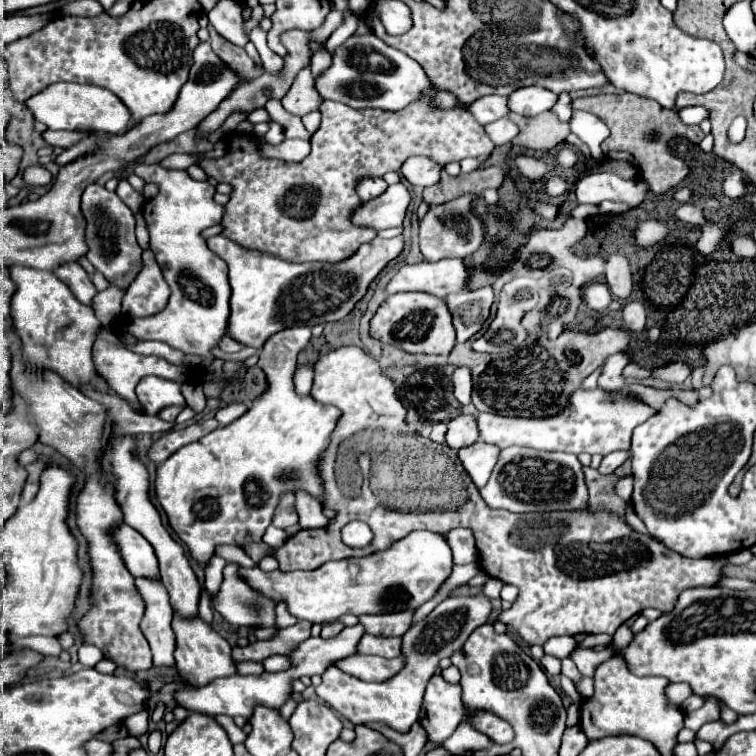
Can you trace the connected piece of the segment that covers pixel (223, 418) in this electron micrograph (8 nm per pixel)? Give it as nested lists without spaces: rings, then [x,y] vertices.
[[[239,402],[239,404],[229,404],[229,406],[225,406],[225,408],[220,408],[215,418],[221,426],[227,426],[227,424],[235,422],[237,418],[241,418],[245,412],[247,412],[247,406]]]

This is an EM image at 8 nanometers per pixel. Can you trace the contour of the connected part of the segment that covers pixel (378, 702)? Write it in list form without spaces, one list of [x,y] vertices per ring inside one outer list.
[[[489,578],[483,596],[473,596],[473,598],[447,598],[443,600],[423,622],[411,626],[407,634],[403,636],[403,650],[407,654],[407,664],[405,668],[389,678],[387,682],[371,684],[365,680],[359,680],[355,676],[345,674],[337,666],[331,666],[325,676],[321,676],[321,684],[315,688],[317,696],[327,702],[335,712],[351,720],[353,724],[367,724],[367,722],[381,722],[387,724],[389,728],[405,734],[409,732],[413,722],[419,718],[425,686],[429,678],[437,672],[439,660],[443,656],[451,656],[455,650],[463,646],[467,636],[481,624],[487,622],[491,614],[491,598],[499,598],[499,592],[503,588],[503,582],[497,578]]]

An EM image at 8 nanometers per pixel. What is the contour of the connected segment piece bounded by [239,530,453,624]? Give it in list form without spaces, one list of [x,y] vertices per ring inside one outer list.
[[[413,530],[387,550],[357,558],[353,562],[325,562],[311,572],[263,572],[261,568],[239,568],[239,576],[275,604],[285,602],[291,616],[313,624],[327,624],[343,614],[391,614],[415,610],[431,600],[453,570],[453,554],[447,540],[437,532]]]

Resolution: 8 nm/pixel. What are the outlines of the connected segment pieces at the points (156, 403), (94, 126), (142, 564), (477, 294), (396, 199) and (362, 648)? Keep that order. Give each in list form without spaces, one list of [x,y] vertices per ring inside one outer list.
[[[157,376],[143,378],[137,388],[137,398],[145,408],[145,414],[157,416],[167,406],[185,406],[181,385]]]
[[[55,82],[43,88],[39,94],[33,94],[31,100],[25,102],[33,112],[35,120],[43,122],[49,130],[95,130],[95,132],[121,132],[131,112],[123,102],[109,92],[107,88],[93,84],[73,84],[73,82]]]
[[[121,524],[115,530],[115,540],[119,544],[119,552],[123,556],[123,562],[127,570],[135,578],[155,578],[161,580],[157,558],[153,554],[153,546],[131,526]]]
[[[485,286],[473,292],[449,294],[445,302],[453,316],[457,342],[465,342],[473,334],[477,334],[485,324],[485,320],[489,318],[489,308],[493,304],[493,290]]]
[[[401,182],[393,184],[381,196],[363,202],[359,210],[351,214],[351,222],[355,222],[355,226],[367,226],[373,230],[397,228],[403,224],[409,200],[409,190]]]
[[[363,634],[357,646],[357,654],[375,654],[383,658],[395,658],[401,654],[401,638],[381,638]]]

